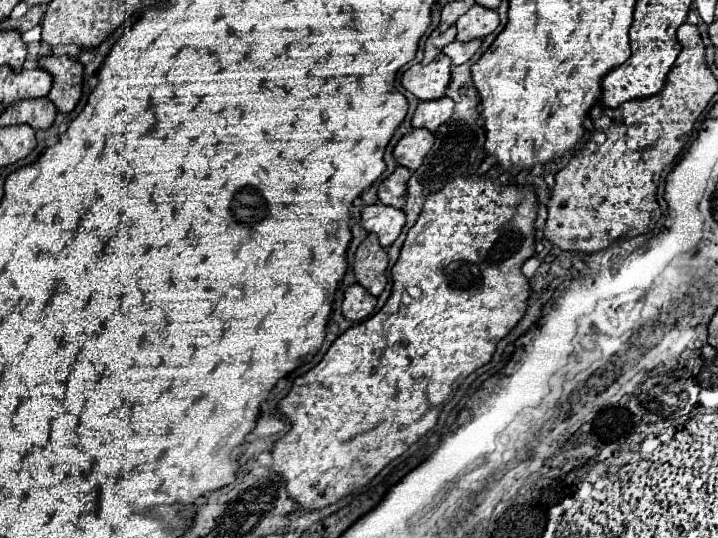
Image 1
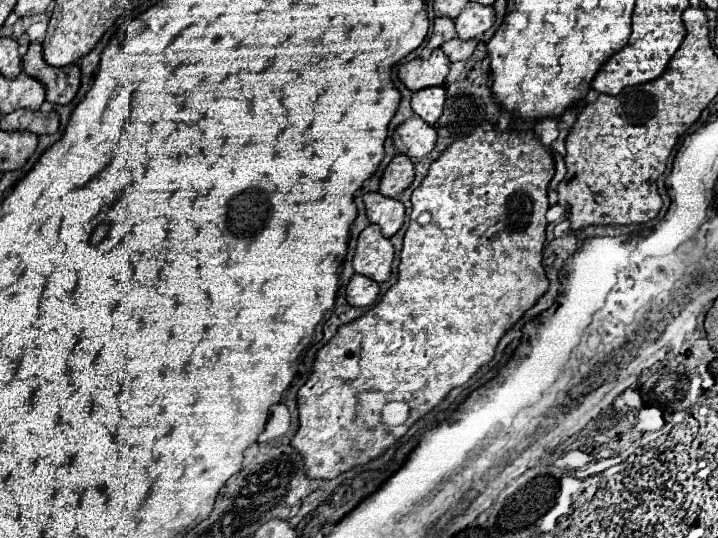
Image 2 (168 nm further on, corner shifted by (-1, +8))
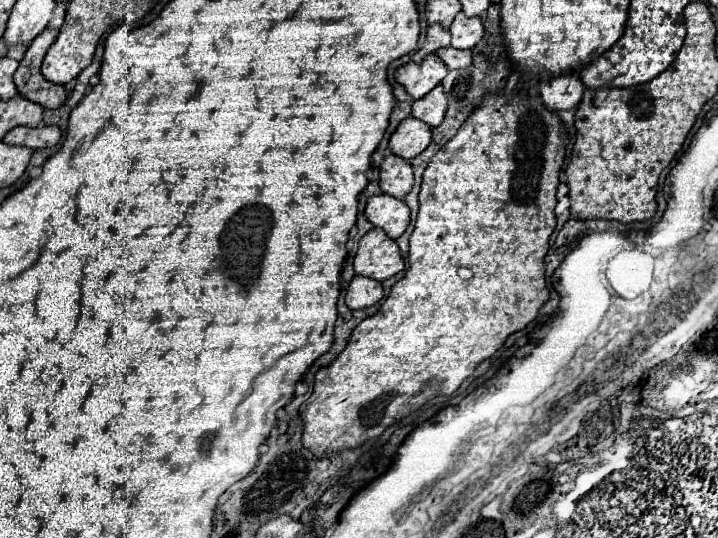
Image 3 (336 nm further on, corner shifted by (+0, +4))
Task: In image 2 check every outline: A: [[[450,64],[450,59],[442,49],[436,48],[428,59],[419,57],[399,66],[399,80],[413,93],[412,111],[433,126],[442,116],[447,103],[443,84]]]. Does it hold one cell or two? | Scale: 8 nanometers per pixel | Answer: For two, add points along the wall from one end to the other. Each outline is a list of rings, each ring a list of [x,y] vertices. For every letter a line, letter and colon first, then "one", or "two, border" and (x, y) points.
A: two, border (442, 86), (424, 87), (413, 93)

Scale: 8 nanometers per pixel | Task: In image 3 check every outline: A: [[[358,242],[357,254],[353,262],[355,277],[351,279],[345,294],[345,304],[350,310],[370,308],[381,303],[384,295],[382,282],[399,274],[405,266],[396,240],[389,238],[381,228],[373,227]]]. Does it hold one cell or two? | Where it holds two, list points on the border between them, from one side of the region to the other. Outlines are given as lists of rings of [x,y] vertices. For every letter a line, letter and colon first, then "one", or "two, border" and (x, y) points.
A: two, border (355, 275), (373, 277), (381, 283)

